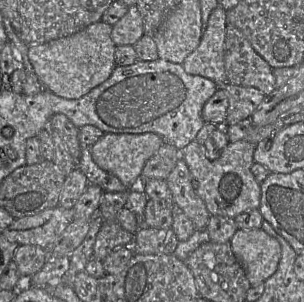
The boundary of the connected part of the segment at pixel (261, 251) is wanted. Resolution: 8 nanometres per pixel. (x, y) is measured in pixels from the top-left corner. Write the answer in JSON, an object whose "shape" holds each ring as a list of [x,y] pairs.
{"shape":[[[262,228],[238,229],[230,243],[251,286],[264,283],[277,270],[281,246]]]}

